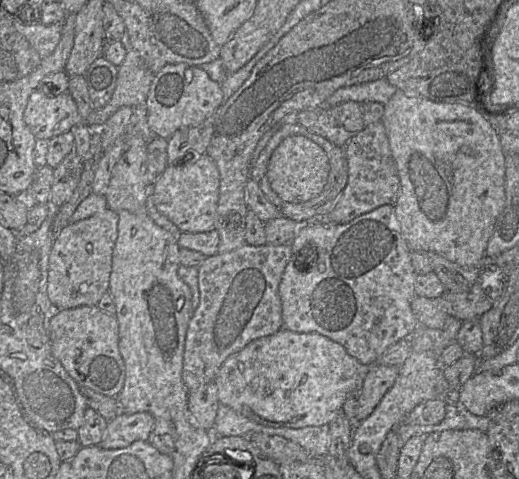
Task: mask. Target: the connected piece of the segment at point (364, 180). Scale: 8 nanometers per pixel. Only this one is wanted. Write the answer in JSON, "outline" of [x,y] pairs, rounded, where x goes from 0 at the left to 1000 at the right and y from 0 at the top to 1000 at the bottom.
{"outline":[[[736,251],[707,259],[680,280],[665,305],[665,324],[671,338],[667,388],[638,443],[622,457],[644,468],[671,466],[742,426],[757,428],[771,395],[767,357]]]}

